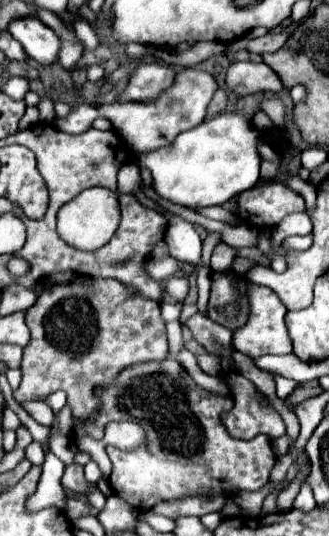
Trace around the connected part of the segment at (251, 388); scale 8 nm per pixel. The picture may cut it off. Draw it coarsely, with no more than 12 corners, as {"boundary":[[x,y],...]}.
{"boundary":[[240,373],[226,379],[234,406],[222,415],[233,438],[278,439],[286,423]]}

